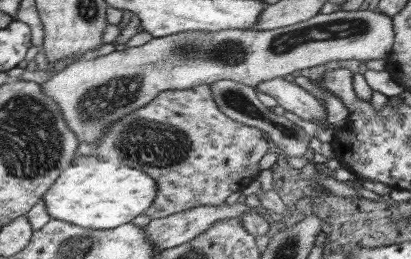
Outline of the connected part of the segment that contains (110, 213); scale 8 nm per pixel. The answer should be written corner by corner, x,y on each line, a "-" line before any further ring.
92,152
78,155
73,160
73,166
61,172
43,198
51,218
89,229
110,230
131,223
135,217
147,213
158,195
159,185
147,172
129,167
121,160
102,160

